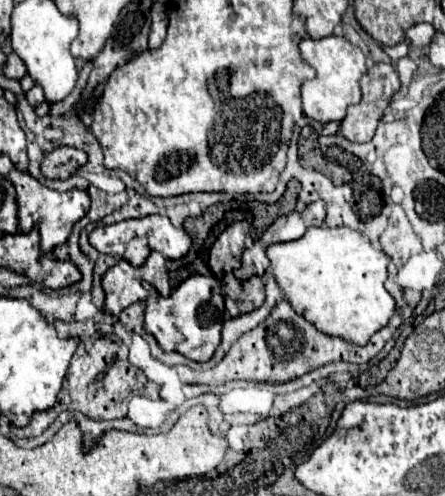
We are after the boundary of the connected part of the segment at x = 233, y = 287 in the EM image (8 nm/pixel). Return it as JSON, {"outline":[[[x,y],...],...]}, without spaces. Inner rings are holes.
{"outline":[[[228,277],[222,285],[222,297],[230,315],[238,317],[258,309],[264,303],[264,283],[260,277],[252,277],[248,281],[236,281],[234,277]]]}

